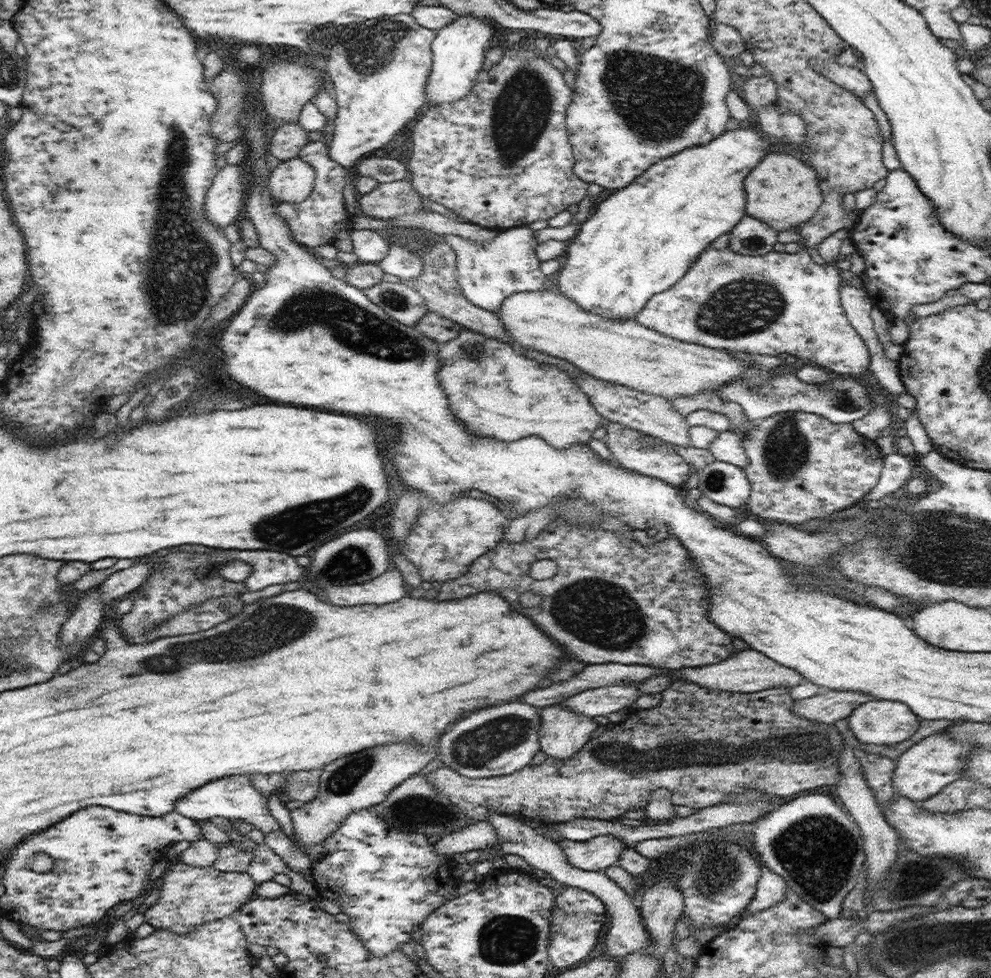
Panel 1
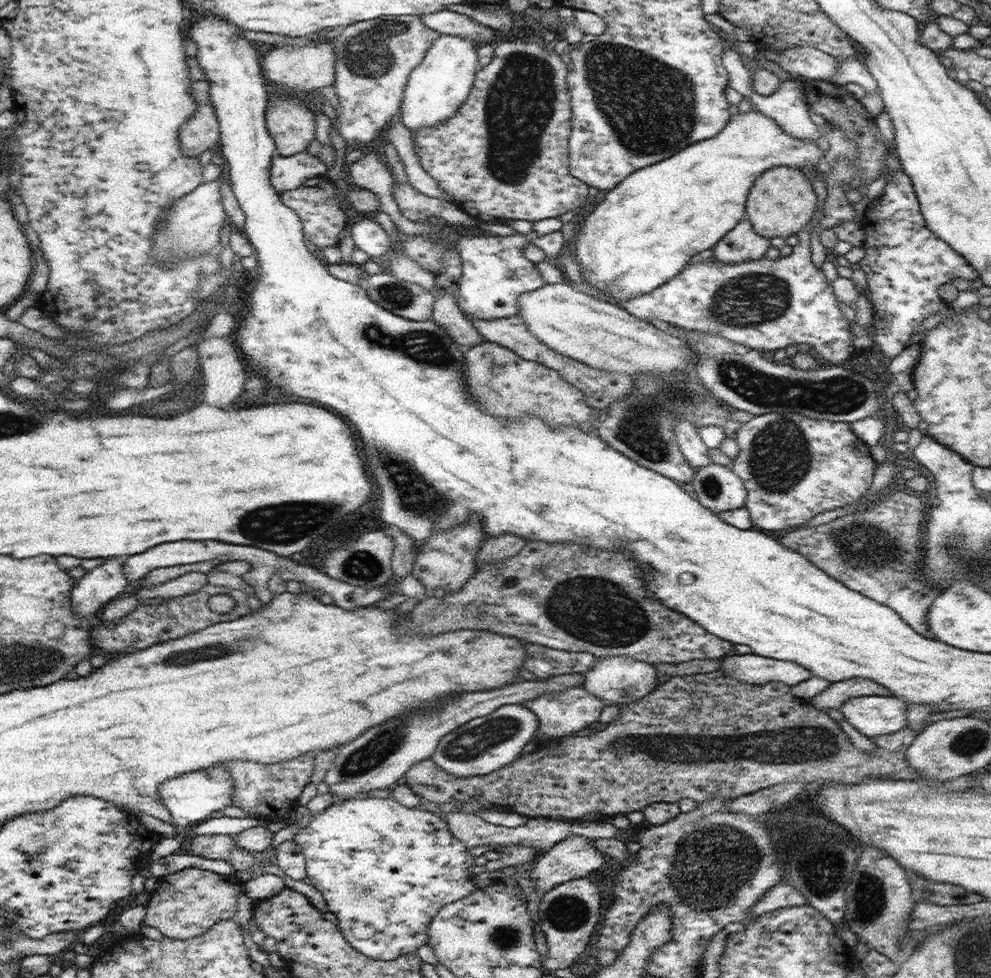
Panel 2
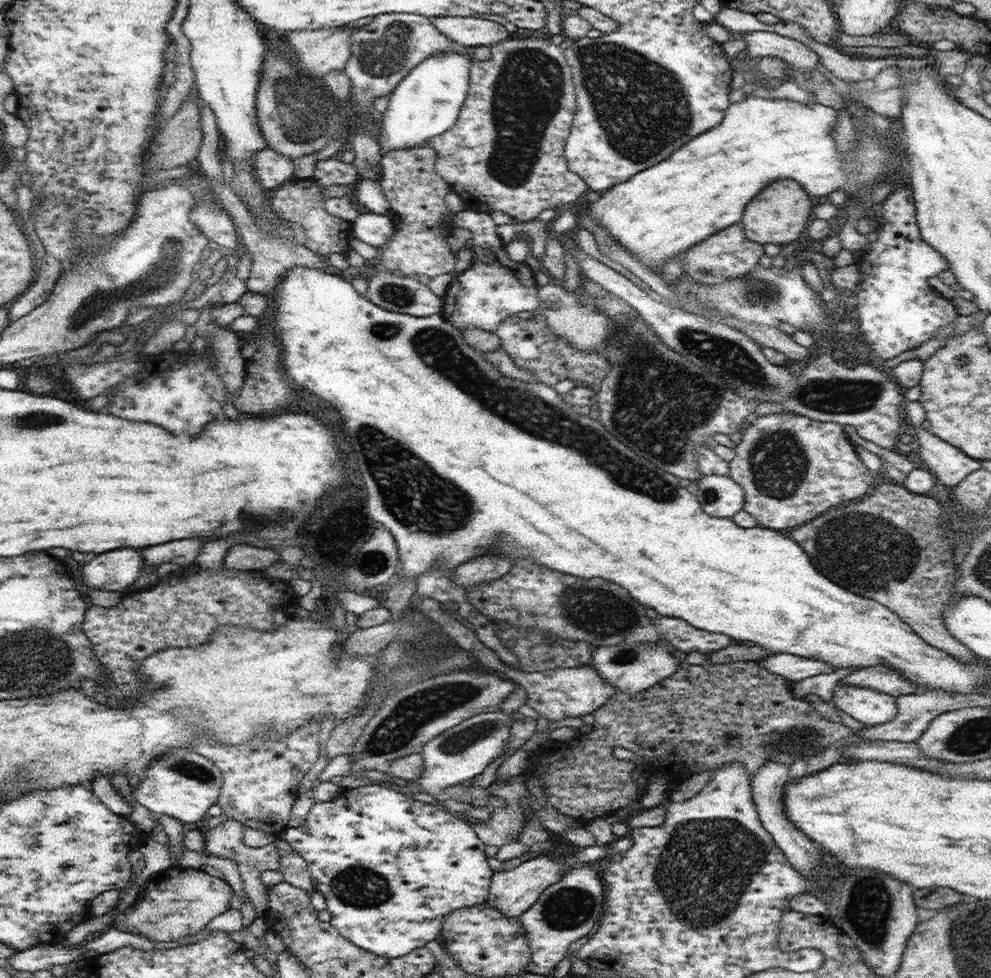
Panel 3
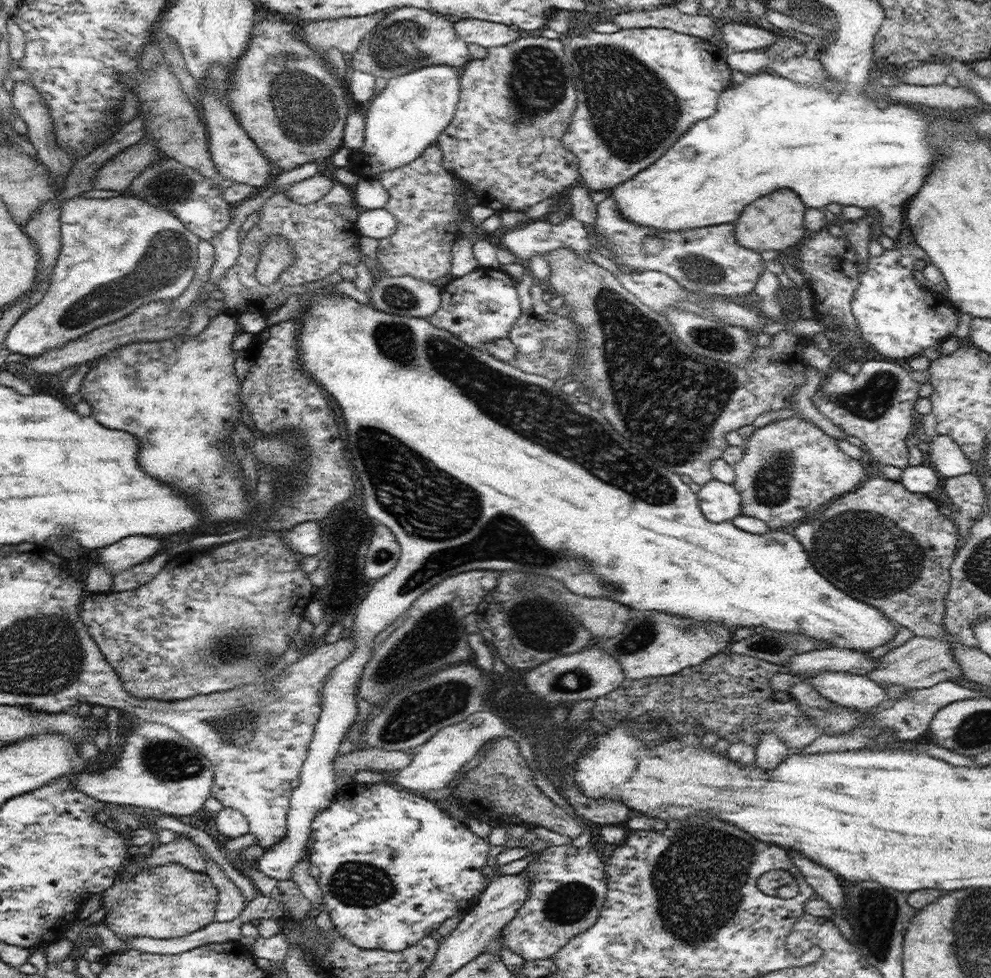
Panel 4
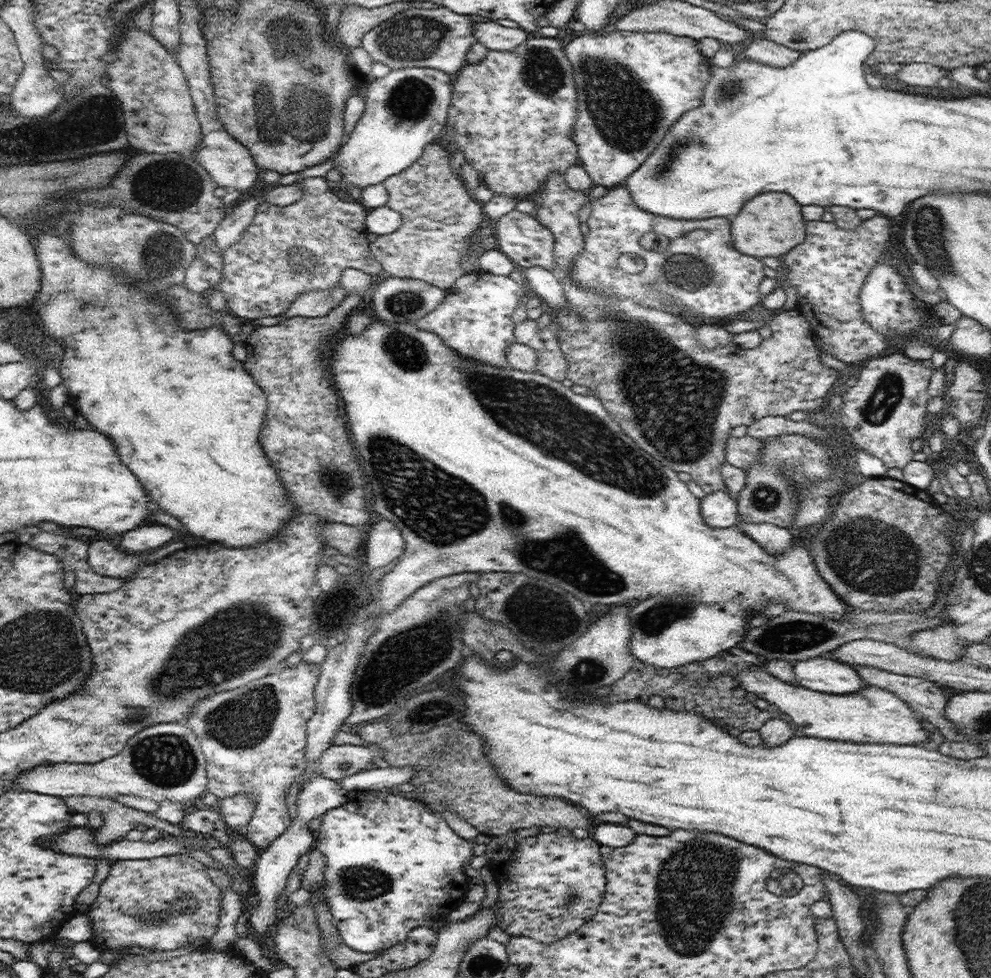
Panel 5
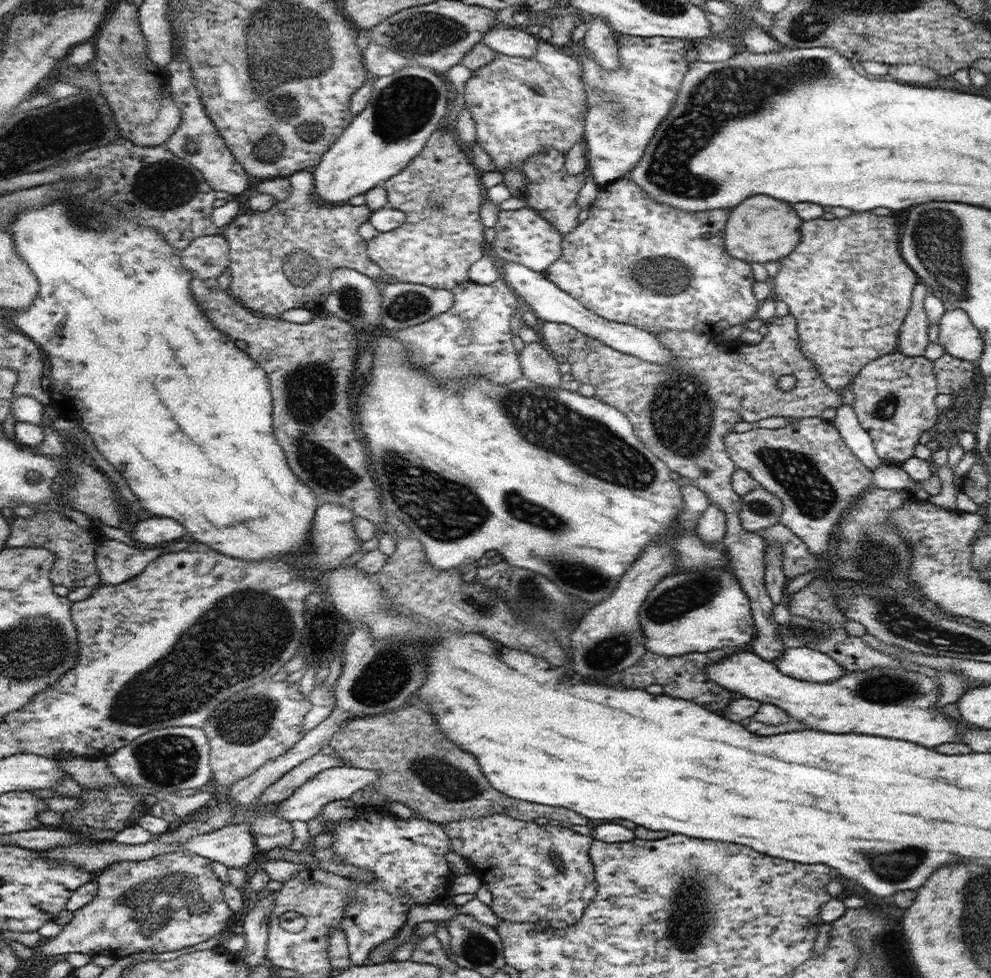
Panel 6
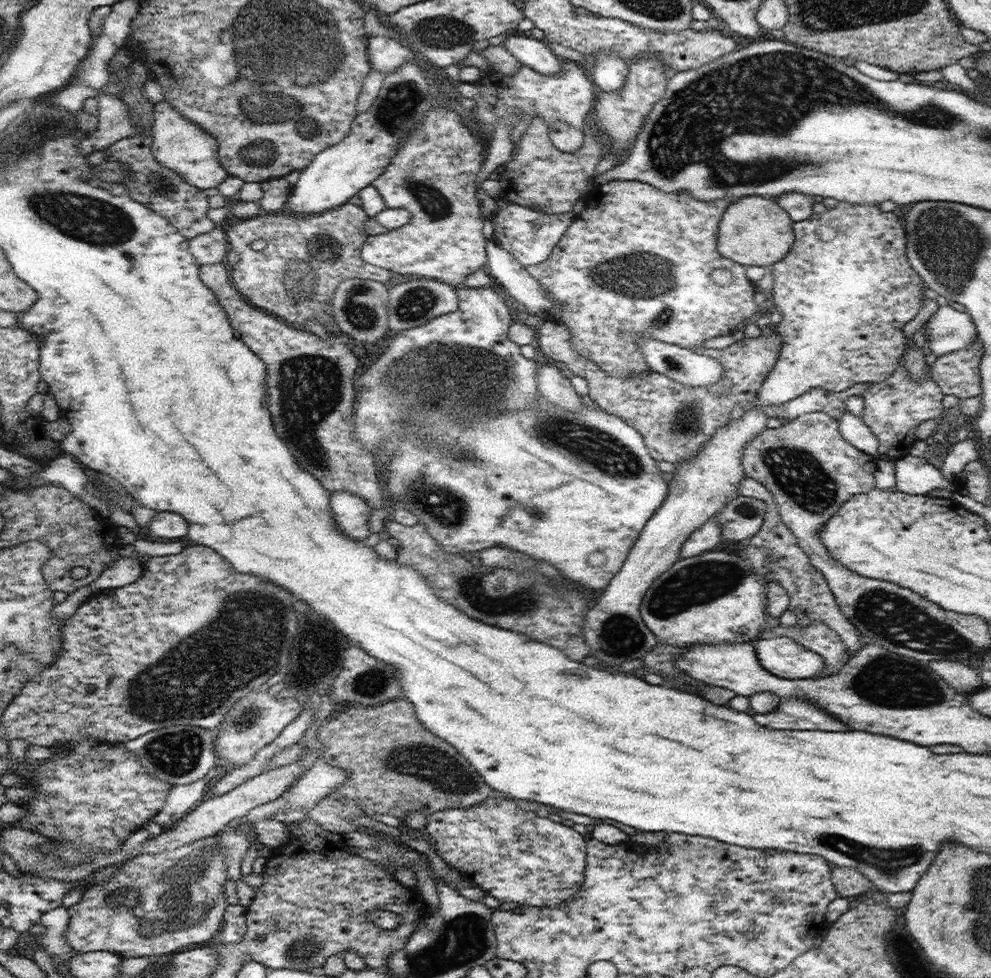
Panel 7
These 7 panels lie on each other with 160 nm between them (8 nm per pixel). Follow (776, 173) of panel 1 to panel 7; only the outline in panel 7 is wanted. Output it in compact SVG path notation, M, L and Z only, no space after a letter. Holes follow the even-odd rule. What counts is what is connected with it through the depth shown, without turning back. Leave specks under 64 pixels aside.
M760 195L742 197L731 203L719 224L718 252L734 264L748 266L773 266L787 255L794 244L793 220L772 198Z

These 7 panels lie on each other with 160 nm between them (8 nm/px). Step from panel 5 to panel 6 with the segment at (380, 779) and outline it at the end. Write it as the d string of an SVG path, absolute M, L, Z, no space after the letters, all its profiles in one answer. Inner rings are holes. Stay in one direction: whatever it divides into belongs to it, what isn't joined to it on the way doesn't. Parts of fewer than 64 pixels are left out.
M340 765L328 770L321 770L316 773L306 784L303 784L294 791L294 794L282 802L274 805L275 811L286 820L307 822L311 818L321 814L323 807L338 799L348 799L354 792L360 791L361 788L374 784L381 777L380 771L369 771L362 768L352 768L348 765Z

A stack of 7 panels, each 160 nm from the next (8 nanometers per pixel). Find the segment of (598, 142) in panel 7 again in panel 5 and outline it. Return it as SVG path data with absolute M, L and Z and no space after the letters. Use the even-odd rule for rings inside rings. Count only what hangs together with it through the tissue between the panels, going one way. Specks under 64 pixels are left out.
M551 172L548 180L543 183L541 189L538 190L534 196L537 202L534 214L545 227L548 227L548 230L552 231L555 240L555 272L560 278L565 297L567 298L567 305L559 313L555 314L561 326L559 345L568 363L567 378L568 380L572 380L573 384L587 386L590 390L596 390L595 394L597 394L598 398L601 400L604 408L610 413L610 416L620 424L620 428L626 432L626 436L630 436L640 448L644 448L648 454L652 454L658 462L662 462L664 466L675 470L677 473L686 472L686 474L690 474L691 480L700 485L706 495L712 494L712 492L728 492L728 487L726 487L726 483L722 480L721 466L725 463L725 444L727 438L731 435L734 428L740 425L749 427L756 419L760 420L770 415L787 416L788 414L792 414L792 412L796 412L796 410L809 411L814 414L827 407L824 400L826 394L832 390L834 382L839 378L838 370L830 369L820 361L820 352L815 344L815 338L809 330L809 322L805 319L805 316L802 316L801 311L797 308L789 311L785 310L775 316L774 319L767 324L770 330L772 330L772 335L768 339L762 339L759 346L755 348L742 349L733 343L721 344L718 348L705 348L696 338L697 327L688 323L682 317L671 315L664 309L650 308L649 306L638 304L634 299L625 299L618 295L601 295L598 292L594 292L594 290L576 288L576 284L574 284L574 281L571 279L571 268L573 268L575 258L585 247L585 236L582 235L580 231L578 212L580 212L582 206L588 201L588 194L581 190L572 190L566 184L565 175L559 174L559 172Z

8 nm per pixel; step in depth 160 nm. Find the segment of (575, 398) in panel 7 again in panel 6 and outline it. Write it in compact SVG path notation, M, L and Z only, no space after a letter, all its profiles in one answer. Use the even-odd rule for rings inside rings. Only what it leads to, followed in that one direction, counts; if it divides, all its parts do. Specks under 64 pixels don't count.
M540 339L530 344L519 343L519 361L526 378L545 387L562 387L558 358L555 357Z

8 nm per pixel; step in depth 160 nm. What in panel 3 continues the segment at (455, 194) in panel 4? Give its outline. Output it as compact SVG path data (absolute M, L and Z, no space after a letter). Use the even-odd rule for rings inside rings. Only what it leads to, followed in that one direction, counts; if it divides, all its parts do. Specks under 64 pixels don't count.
M428 144L410 150L397 149L381 159L383 172L380 183L390 205L388 215L395 226L392 238L378 254L381 267L386 271L425 280L451 273L456 266L457 253L446 241L454 230L450 221L452 213L446 204L446 194L451 187L436 172L436 160L436 151Z

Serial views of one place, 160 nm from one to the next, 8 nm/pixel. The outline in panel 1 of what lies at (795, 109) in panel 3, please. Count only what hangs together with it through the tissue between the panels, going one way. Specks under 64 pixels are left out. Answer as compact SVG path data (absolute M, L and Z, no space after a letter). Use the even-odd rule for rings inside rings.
M740 126L736 130L724 132L724 136L718 136L712 144L699 145L696 148L688 148L676 156L660 160L654 163L648 170L644 171L636 180L633 180L626 188L618 189L618 191L610 195L607 199L596 204L596 212L587 218L585 222L579 225L579 231L576 233L572 244L566 247L566 259L562 259L561 268L555 275L556 284L560 286L560 292L563 292L568 299L573 300L578 306L581 306L588 312L594 312L598 316L604 318L615 318L622 320L623 318L636 318L637 314L645 307L645 304L660 292L668 291L690 270L693 262L699 257L699 254L718 236L731 231L732 228L740 222L740 219L748 214L745 208L746 196L745 188L742 180L748 176L748 172L766 156L768 152L768 142L765 137L760 137L758 131L752 129L742 130Z

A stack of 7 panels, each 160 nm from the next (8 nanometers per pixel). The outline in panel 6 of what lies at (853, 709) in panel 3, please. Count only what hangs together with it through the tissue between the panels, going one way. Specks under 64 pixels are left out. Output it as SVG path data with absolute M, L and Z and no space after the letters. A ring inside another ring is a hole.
M810 646L785 648L774 664L786 676L812 682L832 682L844 676L847 670L830 655Z

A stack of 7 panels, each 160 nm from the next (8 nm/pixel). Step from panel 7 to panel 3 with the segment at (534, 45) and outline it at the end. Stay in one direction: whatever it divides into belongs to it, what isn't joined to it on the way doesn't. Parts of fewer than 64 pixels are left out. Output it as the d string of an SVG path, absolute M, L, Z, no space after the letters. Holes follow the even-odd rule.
M435 16L432 24L455 43L467 47L492 46L508 38L509 32L498 22L472 16Z

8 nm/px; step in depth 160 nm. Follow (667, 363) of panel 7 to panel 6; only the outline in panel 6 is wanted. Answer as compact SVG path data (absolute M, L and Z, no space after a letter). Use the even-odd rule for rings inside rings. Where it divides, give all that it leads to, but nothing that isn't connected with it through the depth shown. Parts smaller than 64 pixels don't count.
M498 258L507 286L514 293L521 296L532 308L532 312L538 316L541 322L561 322L567 324L584 333L587 337L599 339L610 348L617 350L620 354L632 355L645 360L646 362L658 363L665 365L666 363L674 362L675 356L671 354L654 334L648 330L637 327L636 325L617 323L611 320L606 320L598 316L595 312L588 310L579 300L573 296L563 292L556 284L545 276L543 271L535 271L518 262L510 262Z

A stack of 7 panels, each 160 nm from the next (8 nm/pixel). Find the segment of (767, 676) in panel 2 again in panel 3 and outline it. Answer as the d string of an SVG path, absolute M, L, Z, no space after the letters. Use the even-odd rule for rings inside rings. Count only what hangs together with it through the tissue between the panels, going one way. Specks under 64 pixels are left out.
M774 653L773 655L762 657L759 664L769 669L772 674L779 674L789 681L801 681L811 676L819 674L828 674L836 670L831 664L814 660L813 658L804 658L795 654Z

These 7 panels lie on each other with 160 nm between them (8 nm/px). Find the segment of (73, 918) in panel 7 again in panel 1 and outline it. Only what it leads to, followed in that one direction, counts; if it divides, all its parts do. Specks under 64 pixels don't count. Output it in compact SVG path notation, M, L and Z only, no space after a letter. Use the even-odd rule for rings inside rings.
M179 859L162 874L159 885L160 898L144 913L144 920L156 929L168 929L176 934L186 934L199 929L201 924L234 916L257 889L247 872L220 872L213 866L190 866Z

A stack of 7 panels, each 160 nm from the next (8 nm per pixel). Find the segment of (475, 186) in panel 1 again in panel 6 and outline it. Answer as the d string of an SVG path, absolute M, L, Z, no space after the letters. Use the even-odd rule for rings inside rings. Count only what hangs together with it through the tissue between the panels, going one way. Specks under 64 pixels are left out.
M540 41L538 43L538 52L536 52L535 57L526 58L506 56L498 53L491 64L484 65L482 68L479 68L479 70L472 71L472 78L466 82L463 90L464 104L465 107L468 108L468 112L470 112L472 120L474 120L474 124L476 124L475 142L478 143L480 147L482 147L482 149L488 153L488 155L490 155L495 168L498 168L500 173L505 173L507 170L512 169L520 170L520 168L523 168L525 160L528 160L530 157L534 157L534 155L536 155L536 153L540 153L542 149L553 147L557 152L560 152L562 155L566 155L566 153L572 149L574 144L584 141L583 128L588 107L582 76L583 68L581 61L576 57L571 57L568 54L564 54L559 47L550 44L548 41Z

